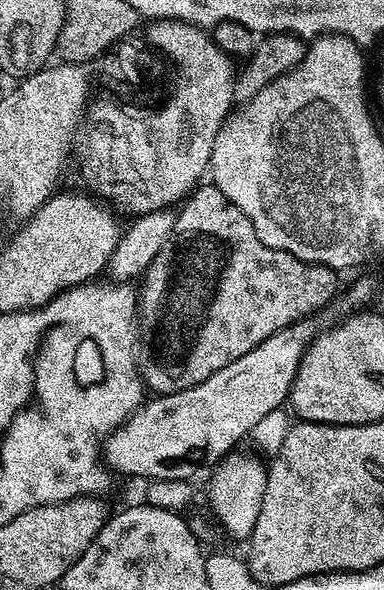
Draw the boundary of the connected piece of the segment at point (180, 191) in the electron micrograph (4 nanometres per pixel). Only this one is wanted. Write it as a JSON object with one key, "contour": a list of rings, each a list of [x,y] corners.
{"contour":[[[158,19],[148,25],[148,46],[164,56],[172,70],[173,67],[177,70],[177,84],[174,85],[169,100],[162,107],[157,107],[126,105],[112,97],[106,97],[98,103],[90,102],[83,116],[86,124],[93,123],[93,127],[87,128],[81,139],[81,175],[90,187],[86,188],[94,196],[108,201],[118,212],[126,211],[129,217],[172,208],[180,204],[202,182],[201,174],[210,170],[209,158],[213,152],[215,137],[235,107],[234,60],[216,44],[208,30],[178,19]]]}

